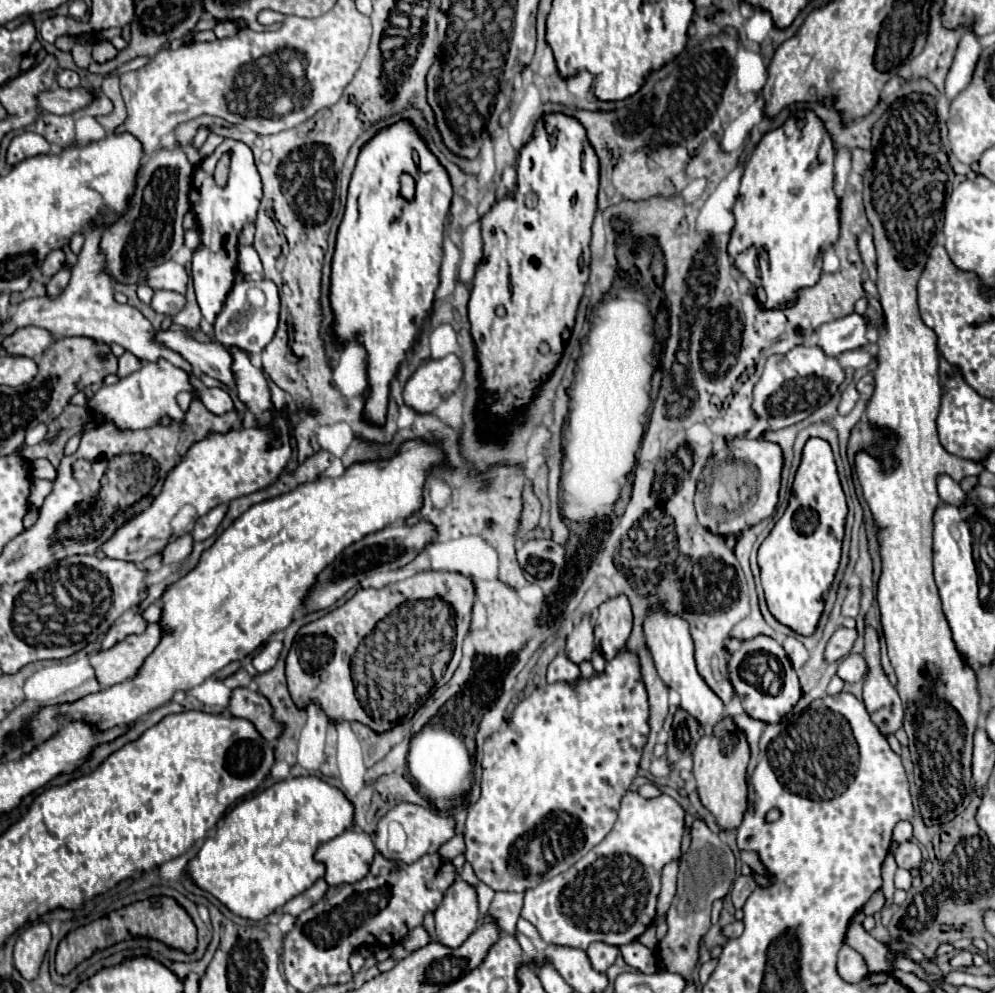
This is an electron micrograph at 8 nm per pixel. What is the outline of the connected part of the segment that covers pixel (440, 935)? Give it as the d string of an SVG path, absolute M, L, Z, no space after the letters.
M457 878L435 912L435 940L447 948L461 946L477 930L477 916L475 888Z

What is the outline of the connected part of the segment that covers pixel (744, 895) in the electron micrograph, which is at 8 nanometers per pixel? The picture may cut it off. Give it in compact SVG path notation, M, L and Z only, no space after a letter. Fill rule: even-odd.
M739 876L733 884L733 890L731 890L731 900L733 900L733 906L735 908L743 908L745 900L749 898L749 894L757 888L755 880L751 876Z

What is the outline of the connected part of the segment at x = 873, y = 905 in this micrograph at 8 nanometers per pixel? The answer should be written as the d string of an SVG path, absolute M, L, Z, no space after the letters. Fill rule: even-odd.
M881 890L876 891L869 901L863 907L863 912L866 916L873 916L877 912L880 912L884 906L885 897Z

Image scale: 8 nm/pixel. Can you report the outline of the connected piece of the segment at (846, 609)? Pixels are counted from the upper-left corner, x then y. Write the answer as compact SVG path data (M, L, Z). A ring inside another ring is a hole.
M853 586L843 602L843 616L857 616L859 614L859 606L861 606L861 586Z

